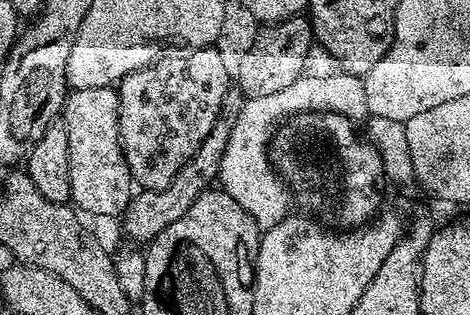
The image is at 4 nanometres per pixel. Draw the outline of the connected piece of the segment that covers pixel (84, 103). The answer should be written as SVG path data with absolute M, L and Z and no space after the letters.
M113 87L92 90L73 89L66 97L61 120L68 130L68 174L72 174L73 207L90 216L121 217L132 199L128 162L122 153L118 111L120 102Z

